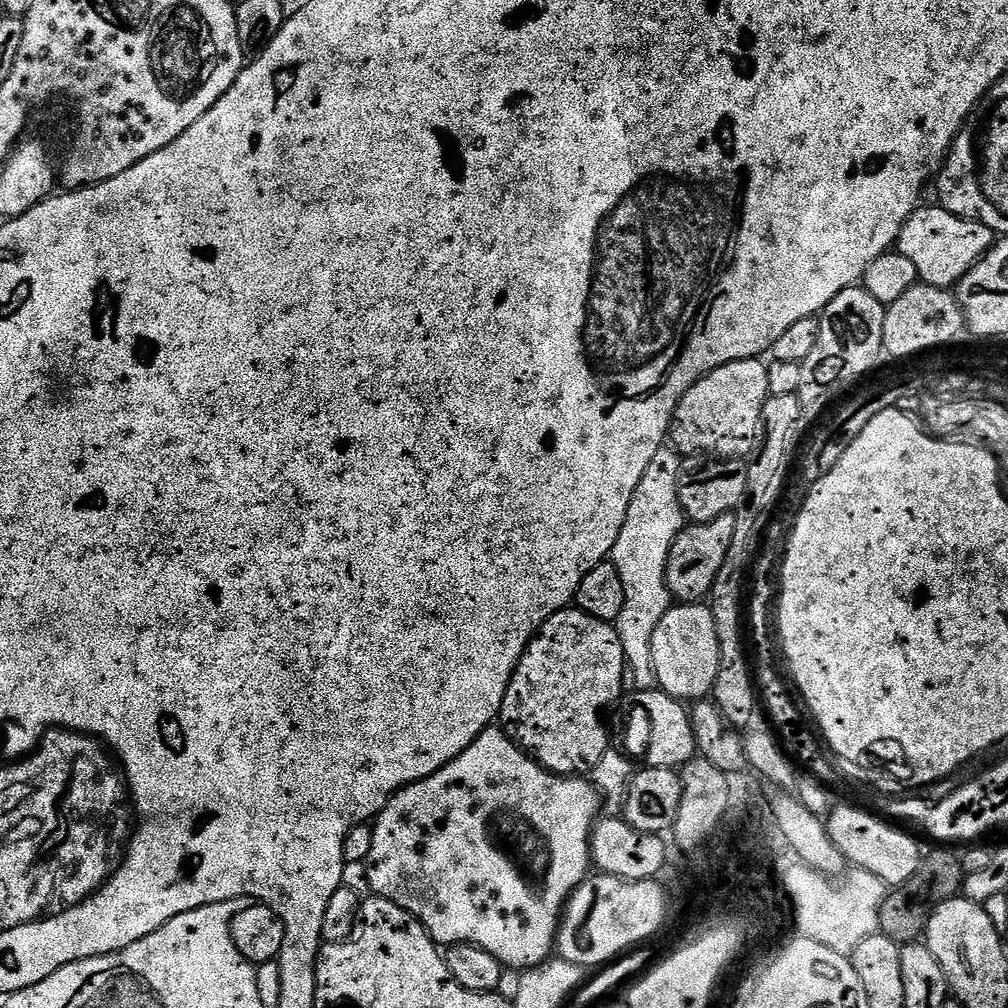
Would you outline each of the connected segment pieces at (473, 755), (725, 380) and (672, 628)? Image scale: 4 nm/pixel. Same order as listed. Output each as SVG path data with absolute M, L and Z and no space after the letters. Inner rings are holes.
M489 726L485 732L478 734L478 738L474 738L474 742L470 742L470 746L466 746L466 750L462 750L462 754L458 754L458 758L442 766L442 770L415 780L389 798L387 806L376 817L372 829L374 846L370 846L366 861L368 884L375 895L394 901L420 920L437 945L473 944L494 954L494 958L498 958L501 964L509 968L539 968L553 955L556 931L560 929L564 905L572 897L572 891L589 875L592 864L592 828L601 812L602 796L587 779L579 775L558 776L548 771L532 759L519 744L514 743L507 732L499 727Z
M763 359L735 360L718 366L708 372L682 399L672 415L670 444L677 453L684 456L707 454L713 458L744 458L747 452L757 447L758 433L762 428L764 404L769 398L767 363Z
M684 602L668 609L658 622L652 639L652 657L659 691L681 702L705 699L713 691L719 670L718 630L714 626L711 607L704 602Z

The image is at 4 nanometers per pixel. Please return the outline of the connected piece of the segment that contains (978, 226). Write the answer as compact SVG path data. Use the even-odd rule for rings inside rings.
M917 207L902 226L895 247L914 262L917 277L935 288L955 289L962 277L974 267L994 243L994 233L980 220L964 220L945 208Z

